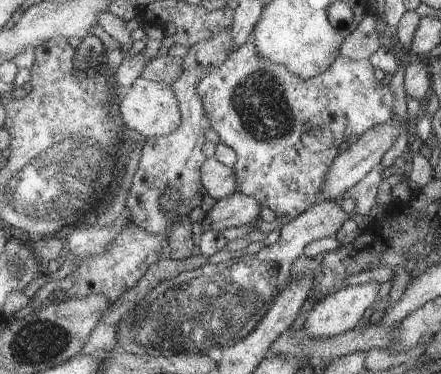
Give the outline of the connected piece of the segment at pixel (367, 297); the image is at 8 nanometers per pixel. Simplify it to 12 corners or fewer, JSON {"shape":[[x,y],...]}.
{"shape":[[379,282],[324,297],[303,324],[314,338],[352,330],[376,303]]}

